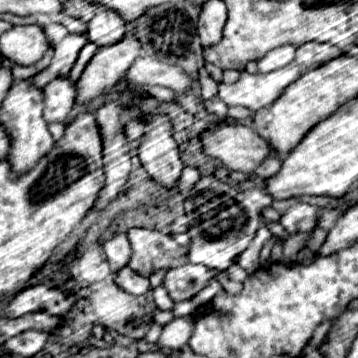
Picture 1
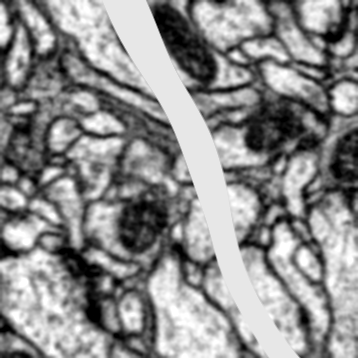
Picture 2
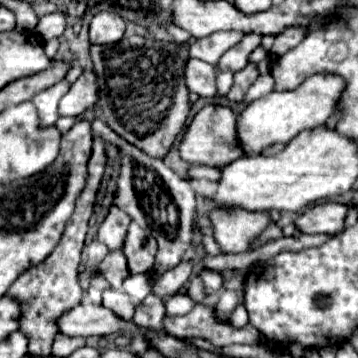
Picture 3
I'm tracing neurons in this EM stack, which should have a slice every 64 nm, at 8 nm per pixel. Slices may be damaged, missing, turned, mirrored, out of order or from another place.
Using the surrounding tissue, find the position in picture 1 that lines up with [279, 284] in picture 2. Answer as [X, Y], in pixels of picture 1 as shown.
[290, 91]

